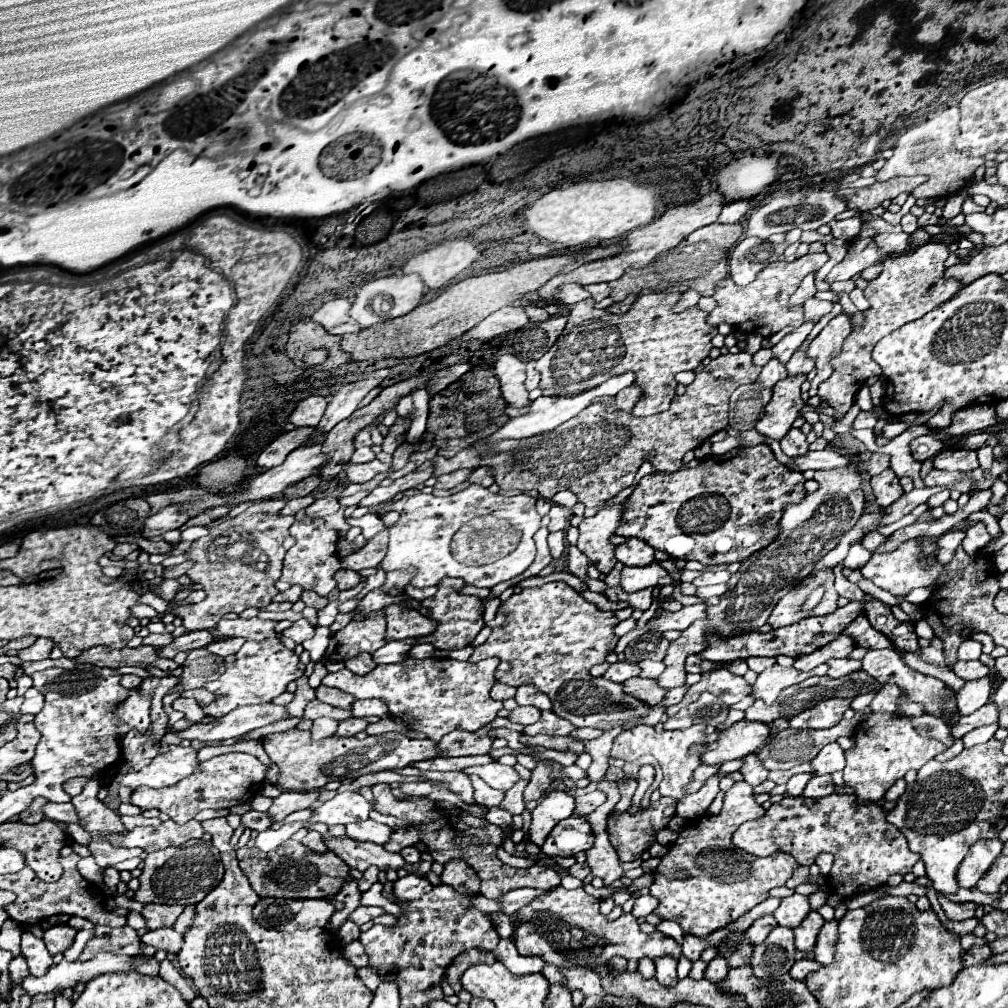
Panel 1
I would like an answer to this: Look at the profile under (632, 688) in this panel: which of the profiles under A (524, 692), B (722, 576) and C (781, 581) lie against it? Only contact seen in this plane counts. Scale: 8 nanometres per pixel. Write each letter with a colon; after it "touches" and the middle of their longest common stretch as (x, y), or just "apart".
A: apart
B: apart
C: touches (659, 685)

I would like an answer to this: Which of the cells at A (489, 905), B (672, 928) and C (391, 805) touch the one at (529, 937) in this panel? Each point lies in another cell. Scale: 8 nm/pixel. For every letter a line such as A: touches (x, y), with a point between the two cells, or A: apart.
A: apart
B: touches (668, 936)
C: touches (552, 888)

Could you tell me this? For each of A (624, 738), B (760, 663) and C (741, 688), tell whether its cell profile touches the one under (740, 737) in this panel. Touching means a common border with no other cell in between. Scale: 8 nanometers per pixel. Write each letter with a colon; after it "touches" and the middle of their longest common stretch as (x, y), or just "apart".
A: touches (710, 749)
B: apart
C: apart

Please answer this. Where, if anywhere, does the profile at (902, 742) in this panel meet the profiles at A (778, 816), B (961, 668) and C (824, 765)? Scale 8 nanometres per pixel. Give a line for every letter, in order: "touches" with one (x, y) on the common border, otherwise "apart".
A: touches (862, 802)
B: apart
C: touches (844, 761)

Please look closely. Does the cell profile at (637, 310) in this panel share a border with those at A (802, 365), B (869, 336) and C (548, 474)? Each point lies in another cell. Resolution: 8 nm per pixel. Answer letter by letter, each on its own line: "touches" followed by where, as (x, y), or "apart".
A: apart
B: apart
C: touches (641, 397)

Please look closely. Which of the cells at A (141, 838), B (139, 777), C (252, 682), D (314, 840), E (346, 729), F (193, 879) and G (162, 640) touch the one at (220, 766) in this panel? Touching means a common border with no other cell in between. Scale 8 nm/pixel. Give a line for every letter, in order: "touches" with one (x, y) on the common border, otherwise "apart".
A: touches (178, 822)
B: touches (167, 785)
C: apart
D: apart
E: apart
F: apart
G: apart

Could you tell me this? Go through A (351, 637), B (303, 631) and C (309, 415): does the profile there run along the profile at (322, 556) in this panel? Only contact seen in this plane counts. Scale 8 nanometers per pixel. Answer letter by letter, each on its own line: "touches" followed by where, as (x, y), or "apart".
A: apart
B: apart
C: apart

